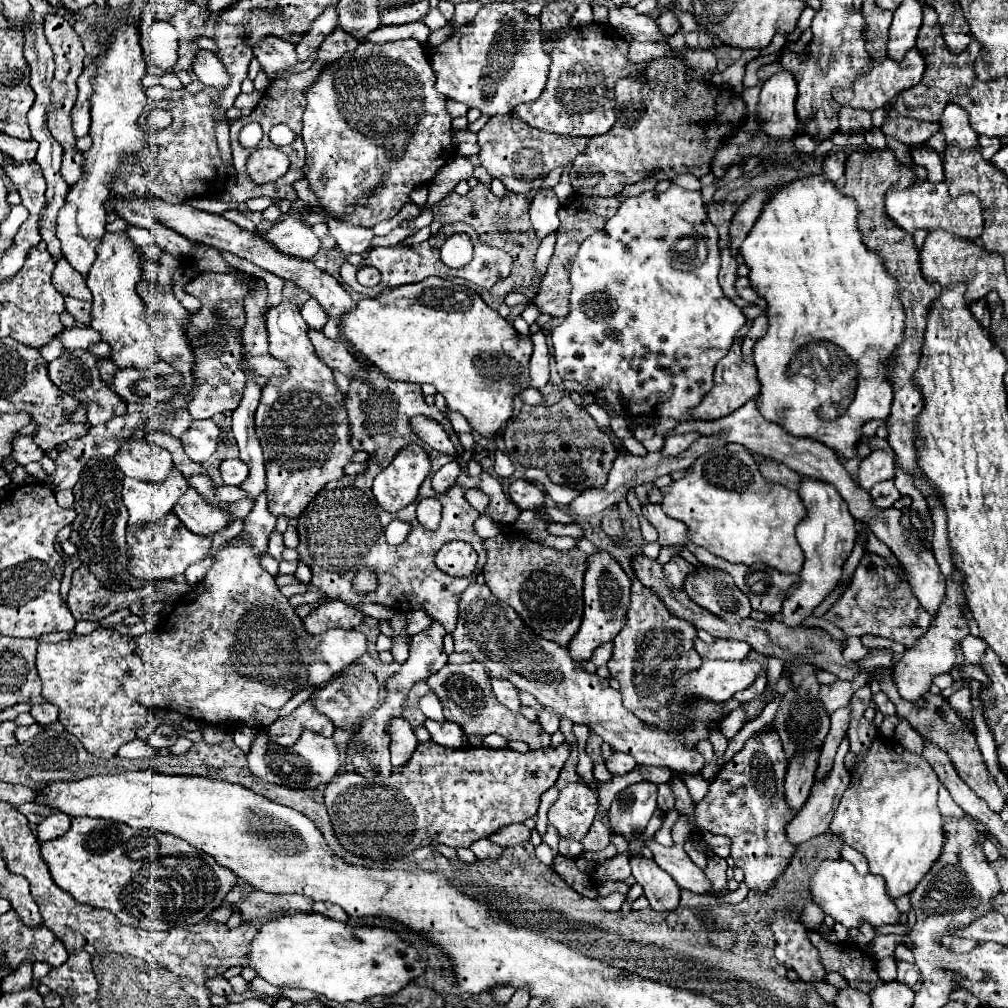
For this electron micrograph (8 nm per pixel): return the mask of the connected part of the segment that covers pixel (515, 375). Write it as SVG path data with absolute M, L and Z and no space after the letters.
M431 276L417 284L393 288L393 292L385 290L375 300L361 300L343 318L339 328L355 352L371 360L371 364L385 376L401 382L433 384L437 392L445 396L447 408L459 410L471 428L485 438L495 438L513 414L513 398L529 388L529 358L533 352L531 340L527 336L521 338L513 324L499 316L499 312L491 310L469 286L459 286Z

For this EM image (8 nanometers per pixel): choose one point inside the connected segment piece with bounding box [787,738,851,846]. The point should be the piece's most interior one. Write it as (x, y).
(816, 815)

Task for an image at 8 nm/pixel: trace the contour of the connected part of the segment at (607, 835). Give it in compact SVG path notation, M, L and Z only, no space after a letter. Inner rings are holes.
M595 820L589 834L583 838L583 846L585 850L591 850L591 852L601 852L605 850L607 846L611 844L611 832L609 828L601 822L601 820Z

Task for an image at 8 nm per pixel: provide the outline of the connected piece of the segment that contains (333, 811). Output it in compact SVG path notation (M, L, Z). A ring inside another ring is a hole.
M433 740L417 742L411 760L405 766L395 768L389 778L379 778L379 784L369 784L369 780L357 772L343 772L325 786L323 800L339 844L347 852L353 852L361 858L401 860L415 848L433 844L445 844L449 848L469 848L475 840L489 838L501 826L535 818L541 794L557 782L559 772L569 758L569 752L571 742L563 742L559 746L549 746L543 750L531 750L527 754L509 748L493 750L485 746L451 750L441 748L441 744L435 744Z

